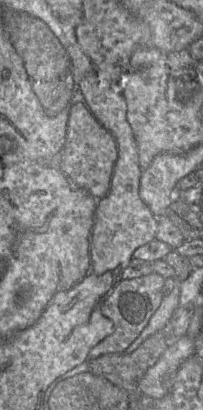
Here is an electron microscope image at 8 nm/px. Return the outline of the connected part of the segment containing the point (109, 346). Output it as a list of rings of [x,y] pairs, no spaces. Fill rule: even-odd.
[[[156,272],[149,275],[121,280],[110,295],[101,305],[102,314],[110,319],[114,324],[113,332],[95,345],[89,352],[88,359],[112,353],[122,353],[130,346],[147,326],[155,311],[159,308],[163,294],[165,282],[163,276]]]

